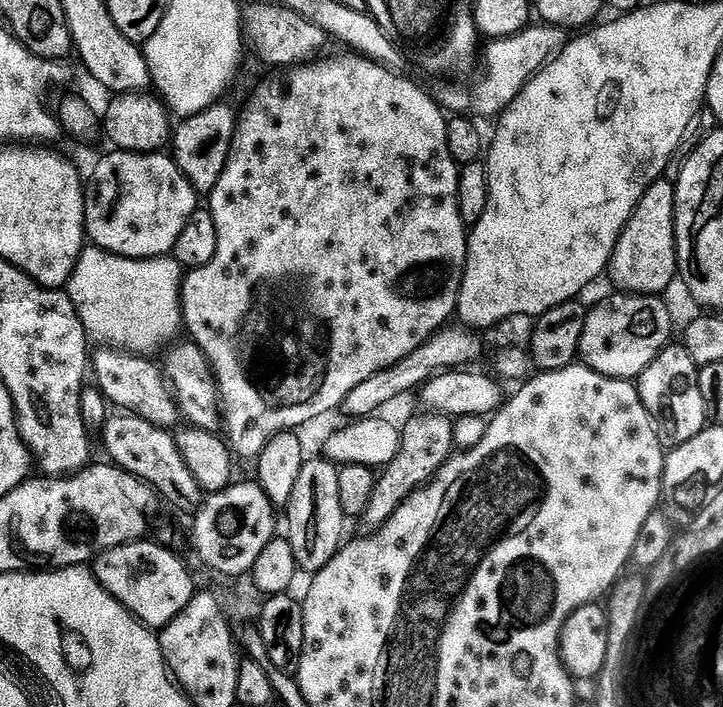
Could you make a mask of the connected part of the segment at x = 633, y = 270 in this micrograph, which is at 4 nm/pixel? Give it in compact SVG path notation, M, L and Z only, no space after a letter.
M671 179L655 180L642 194L632 217L612 250L607 275L624 294L660 296L677 279L676 266L676 186Z

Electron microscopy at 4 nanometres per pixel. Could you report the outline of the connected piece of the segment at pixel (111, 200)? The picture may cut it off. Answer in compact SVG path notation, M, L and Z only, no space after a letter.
M112 150L109 153L109 156L104 156L97 162L96 169L92 172L92 181L89 179L86 184L86 191L84 193L84 230L87 239L95 247L102 249L103 252L110 252L114 256L125 256L128 260L154 260L167 257L175 249L178 242L178 234L182 234L188 219L198 211L198 204L196 204L198 193L192 189L188 180L182 175L180 168L177 167L171 155L122 152L119 150Z

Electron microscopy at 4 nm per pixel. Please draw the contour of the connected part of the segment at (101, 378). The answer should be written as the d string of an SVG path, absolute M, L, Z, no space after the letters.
M115 350L97 352L100 353L91 357L90 368L94 374L96 371L95 387L109 405L117 404L117 409L140 416L159 428L172 430L176 423L181 423L180 408L159 363L151 364L151 359Z

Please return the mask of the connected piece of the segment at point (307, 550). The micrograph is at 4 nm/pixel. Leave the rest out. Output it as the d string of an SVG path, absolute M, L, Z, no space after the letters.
M308 458L305 459L298 474L298 482L294 482L294 494L290 494L286 505L288 511L286 539L294 550L296 566L301 573L315 574L323 570L345 543L346 517L342 510L342 502L338 499L339 473L340 468L331 460Z

